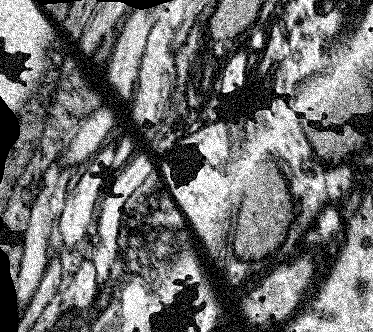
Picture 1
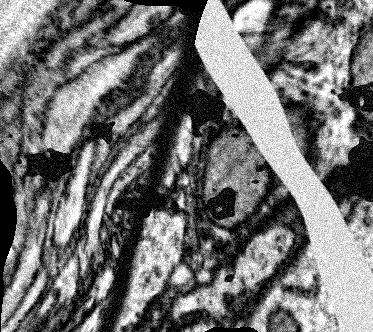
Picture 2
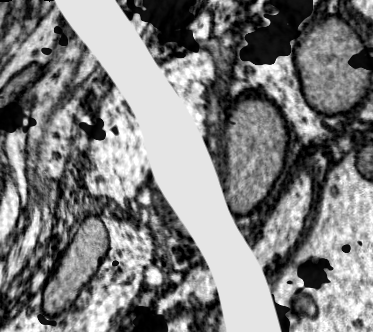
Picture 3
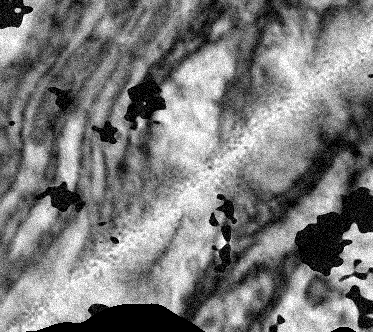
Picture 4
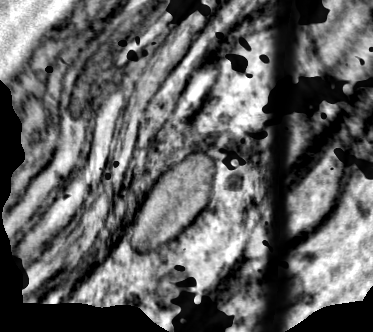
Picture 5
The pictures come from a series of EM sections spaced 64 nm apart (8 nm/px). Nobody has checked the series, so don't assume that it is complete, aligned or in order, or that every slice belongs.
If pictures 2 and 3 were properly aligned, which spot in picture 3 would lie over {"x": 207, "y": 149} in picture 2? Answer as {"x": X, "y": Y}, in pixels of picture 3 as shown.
{"x": 225, "y": 128}

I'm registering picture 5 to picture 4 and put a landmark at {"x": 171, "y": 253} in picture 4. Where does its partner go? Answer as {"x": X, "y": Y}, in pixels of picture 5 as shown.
{"x": 186, "y": 241}

